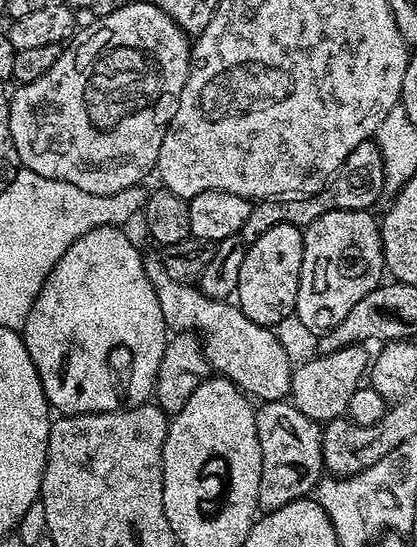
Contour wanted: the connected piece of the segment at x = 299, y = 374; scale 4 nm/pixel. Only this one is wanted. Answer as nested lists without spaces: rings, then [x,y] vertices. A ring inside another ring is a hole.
[[[362,345],[341,347],[332,353],[315,354],[315,359],[302,363],[293,368],[290,373],[289,402],[294,404],[304,417],[312,417],[312,421],[328,424],[334,419],[341,419],[346,415],[348,401],[352,401],[352,393],[363,386],[368,375],[367,348]]]

